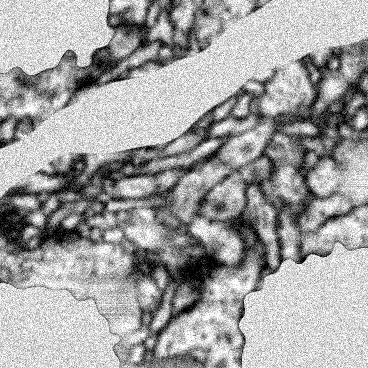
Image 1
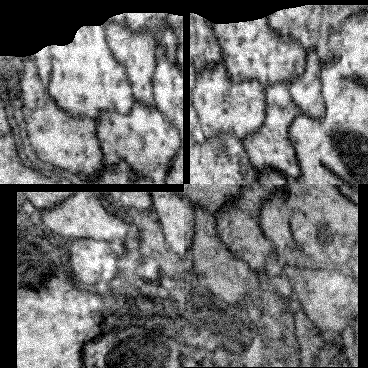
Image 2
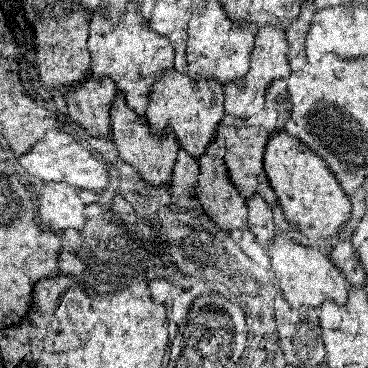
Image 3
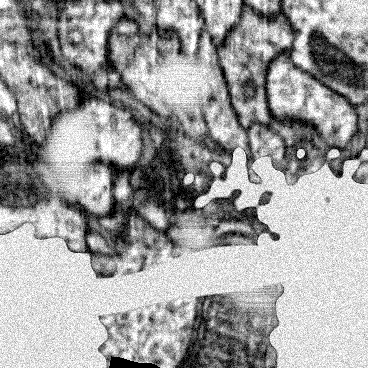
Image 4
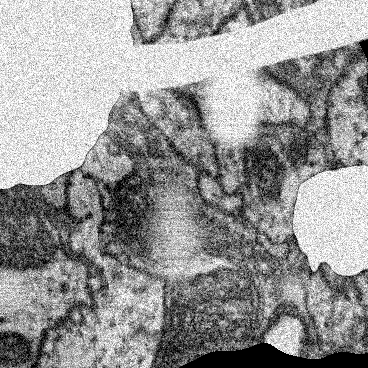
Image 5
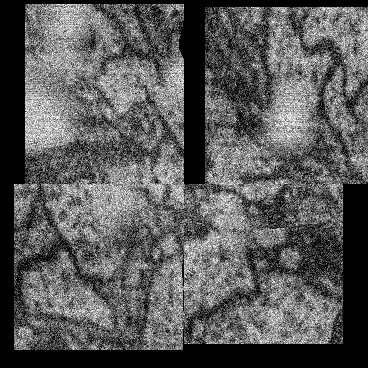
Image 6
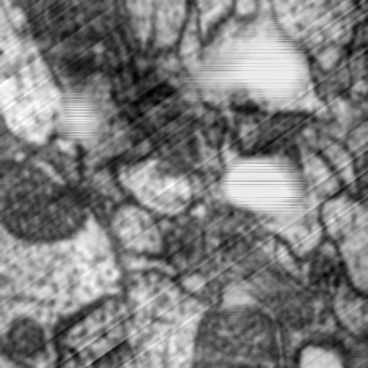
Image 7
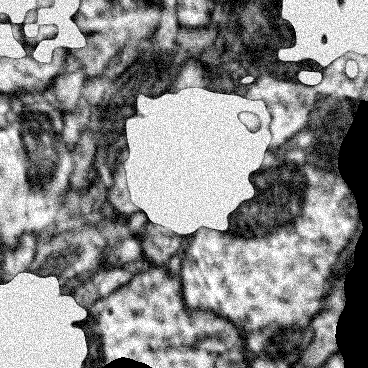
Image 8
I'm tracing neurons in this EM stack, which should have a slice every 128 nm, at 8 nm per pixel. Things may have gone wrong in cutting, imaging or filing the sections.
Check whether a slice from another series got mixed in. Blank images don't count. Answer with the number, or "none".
1

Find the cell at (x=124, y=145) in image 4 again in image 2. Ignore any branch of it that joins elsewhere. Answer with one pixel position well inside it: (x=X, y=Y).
(x=82, y=217)

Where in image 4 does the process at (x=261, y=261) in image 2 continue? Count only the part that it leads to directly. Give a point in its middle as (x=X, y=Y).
(x=247, y=54)

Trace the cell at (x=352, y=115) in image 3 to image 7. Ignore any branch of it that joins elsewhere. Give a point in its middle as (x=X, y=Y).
(x=319, y=14)

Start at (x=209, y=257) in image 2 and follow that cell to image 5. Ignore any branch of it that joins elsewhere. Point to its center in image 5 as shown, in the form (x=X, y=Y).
(x=176, y=116)

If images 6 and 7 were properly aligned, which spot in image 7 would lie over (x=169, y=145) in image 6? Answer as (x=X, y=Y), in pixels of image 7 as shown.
(x=347, y=301)

